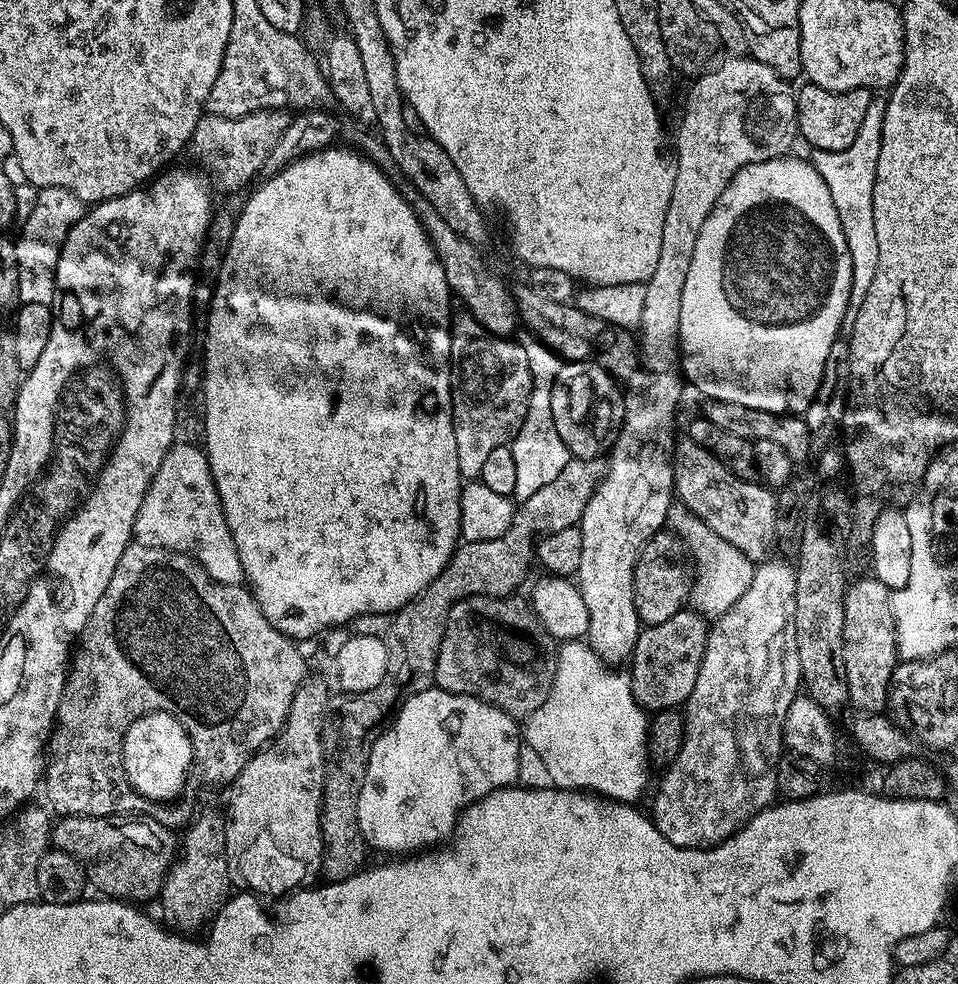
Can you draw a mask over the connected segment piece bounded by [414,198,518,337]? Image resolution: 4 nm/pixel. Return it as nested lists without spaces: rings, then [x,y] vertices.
[[[423,198],[415,201],[416,214],[424,224],[424,229],[432,238],[437,254],[444,264],[444,273],[448,278],[448,287],[452,289],[455,299],[465,304],[467,311],[476,317],[477,322],[495,336],[511,337],[512,331],[518,328],[518,313],[513,289],[484,261],[484,256],[477,245],[450,228],[439,217],[439,214]]]

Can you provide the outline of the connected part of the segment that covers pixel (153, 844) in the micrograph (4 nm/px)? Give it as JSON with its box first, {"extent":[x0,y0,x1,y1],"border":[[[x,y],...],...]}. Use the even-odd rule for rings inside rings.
{"extent":[50,816,178,902],"border":[[[65,816],[55,821],[50,833],[53,849],[60,849],[76,856],[87,876],[87,883],[96,887],[97,893],[108,898],[125,902],[153,900],[159,897],[164,880],[178,855],[178,840],[172,837],[168,828],[163,828],[160,820],[147,818],[125,818],[123,816]]]}

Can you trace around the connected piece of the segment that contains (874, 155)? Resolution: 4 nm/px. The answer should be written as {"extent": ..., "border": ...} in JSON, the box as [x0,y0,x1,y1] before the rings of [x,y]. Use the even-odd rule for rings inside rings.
{"extent":[814,98,885,298],"border":[[[874,98],[869,102],[865,121],[857,137],[844,150],[817,151],[814,163],[818,174],[830,190],[830,198],[838,210],[840,225],[848,240],[848,253],[852,259],[852,290],[863,298],[870,282],[874,282],[874,270],[878,270],[878,238],[874,234],[874,174],[878,170],[878,150],[882,142],[882,122],[885,101]]]}

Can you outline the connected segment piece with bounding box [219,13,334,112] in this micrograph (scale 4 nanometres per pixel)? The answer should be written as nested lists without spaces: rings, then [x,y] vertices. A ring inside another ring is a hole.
[[[261,13],[260,24],[266,23],[268,23],[268,28],[274,28],[272,32],[256,32],[256,28],[252,28],[252,32],[240,32],[240,44],[227,42],[226,54],[223,56],[223,68],[219,72],[219,76],[221,76],[229,89],[238,86],[236,70],[240,70],[240,56],[242,56],[242,60],[246,60],[248,54],[255,54],[256,57],[258,57],[257,61],[259,62],[261,73],[264,75],[267,82],[282,86],[282,88],[290,94],[290,100],[296,100],[296,102],[298,102],[299,111],[325,111],[329,109],[334,102],[332,98],[332,87],[329,85],[321,63],[319,66],[315,58],[317,55],[308,47],[307,43],[301,37],[298,37],[298,39],[294,37],[297,35],[274,27],[270,22],[266,21],[266,18],[263,17],[263,13]]]

